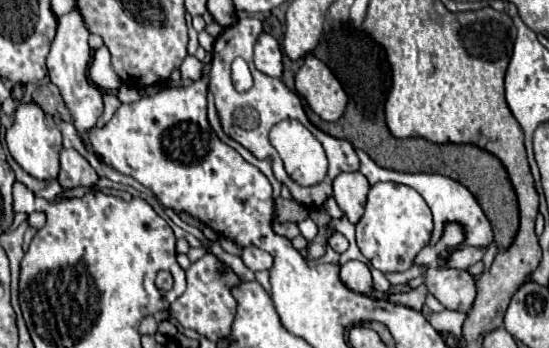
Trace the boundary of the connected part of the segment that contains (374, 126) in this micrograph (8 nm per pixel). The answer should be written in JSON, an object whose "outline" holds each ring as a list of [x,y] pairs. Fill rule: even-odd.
{"outline":[[[371,95],[371,99],[367,99],[367,103],[363,103],[369,107],[363,107],[363,111],[361,111],[359,103],[355,103],[353,107],[347,109],[349,121],[347,121],[347,115],[343,115],[339,121],[333,121],[333,123],[327,123],[313,113],[305,100],[302,100],[302,103],[309,120],[317,129],[321,129],[323,133],[333,135],[337,139],[345,139],[345,141],[353,137],[353,147],[363,149],[379,167],[393,169],[393,171],[405,171],[405,173],[439,173],[439,175],[445,175],[445,177],[459,181],[461,185],[465,185],[473,193],[473,197],[481,205],[483,213],[491,221],[491,227],[495,233],[495,245],[499,249],[507,249],[513,243],[517,229],[519,229],[517,195],[513,191],[513,185],[507,177],[505,167],[489,151],[479,149],[475,145],[453,145],[453,143],[437,145],[437,143],[429,143],[427,139],[421,139],[421,137],[397,139],[389,133],[389,129],[385,125],[383,109],[381,109],[383,101],[373,99],[373,95]],[[349,129],[353,129],[353,131],[349,133]]]}

